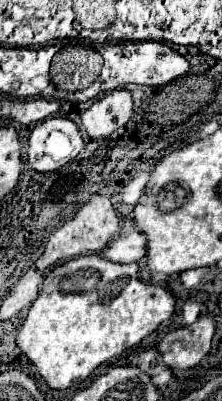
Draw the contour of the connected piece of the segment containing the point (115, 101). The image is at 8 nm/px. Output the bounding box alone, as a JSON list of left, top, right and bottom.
[81,90,133,138]

